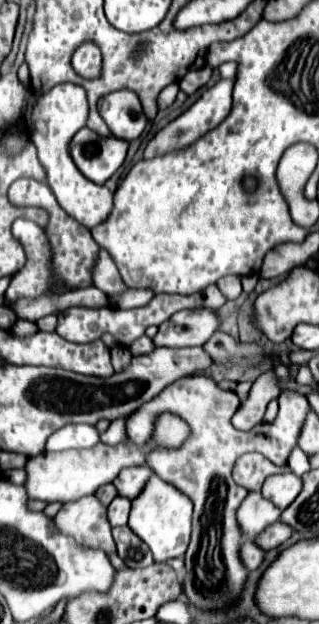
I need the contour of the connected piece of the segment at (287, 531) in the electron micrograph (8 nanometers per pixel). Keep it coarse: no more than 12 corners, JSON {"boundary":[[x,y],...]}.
{"boundary":[[281,520],[257,534],[255,544],[263,550],[281,546],[291,528]]}

